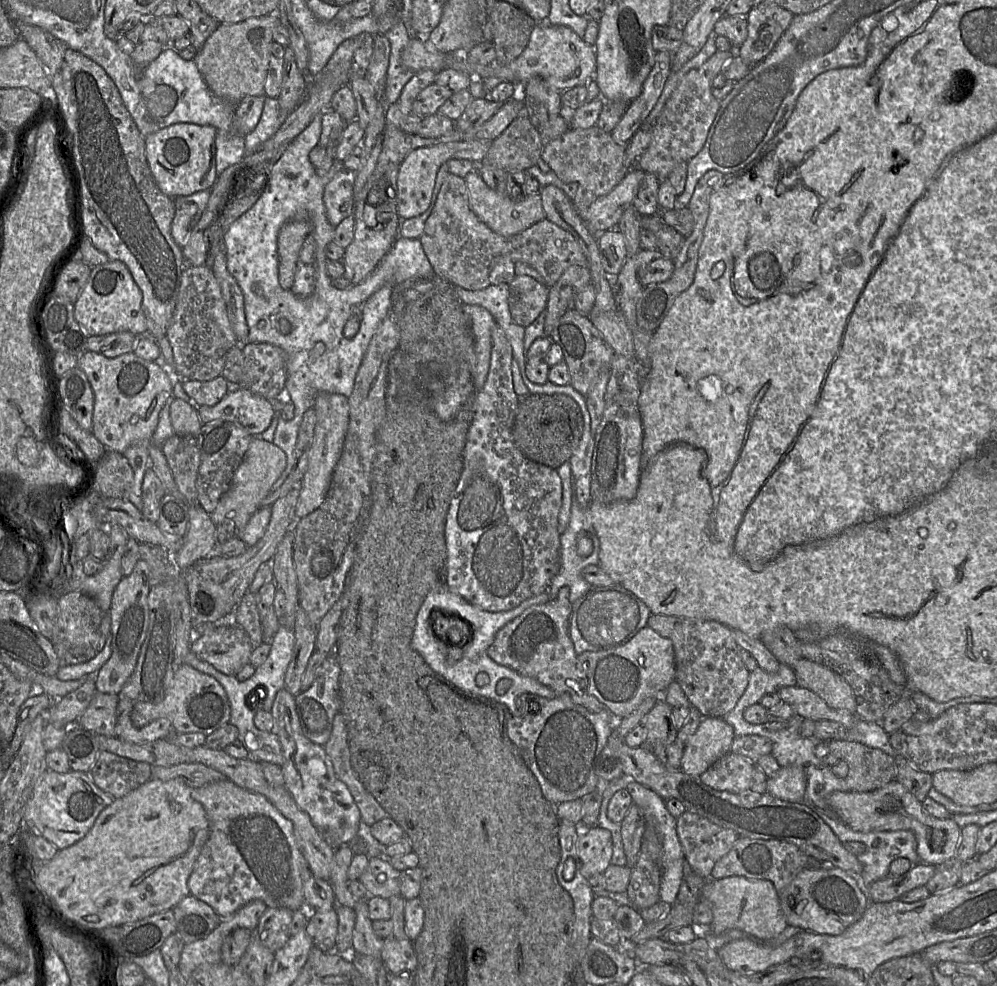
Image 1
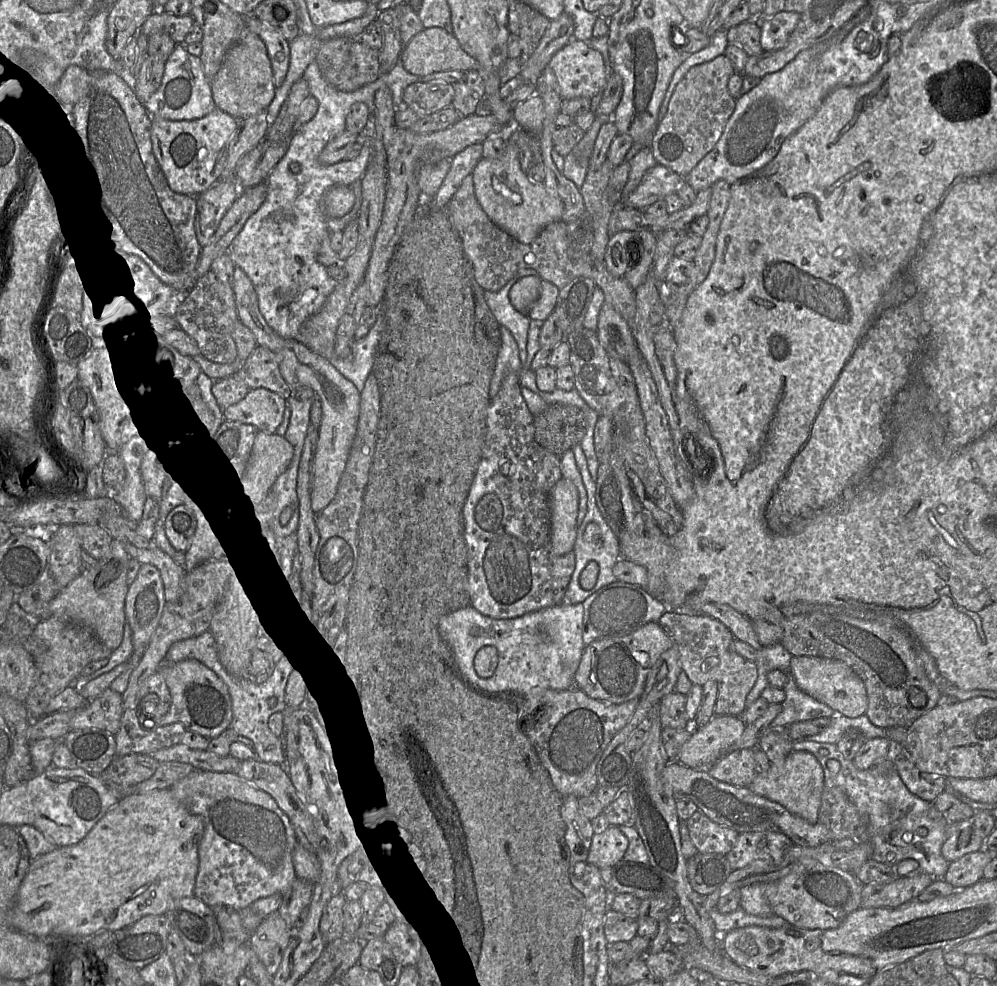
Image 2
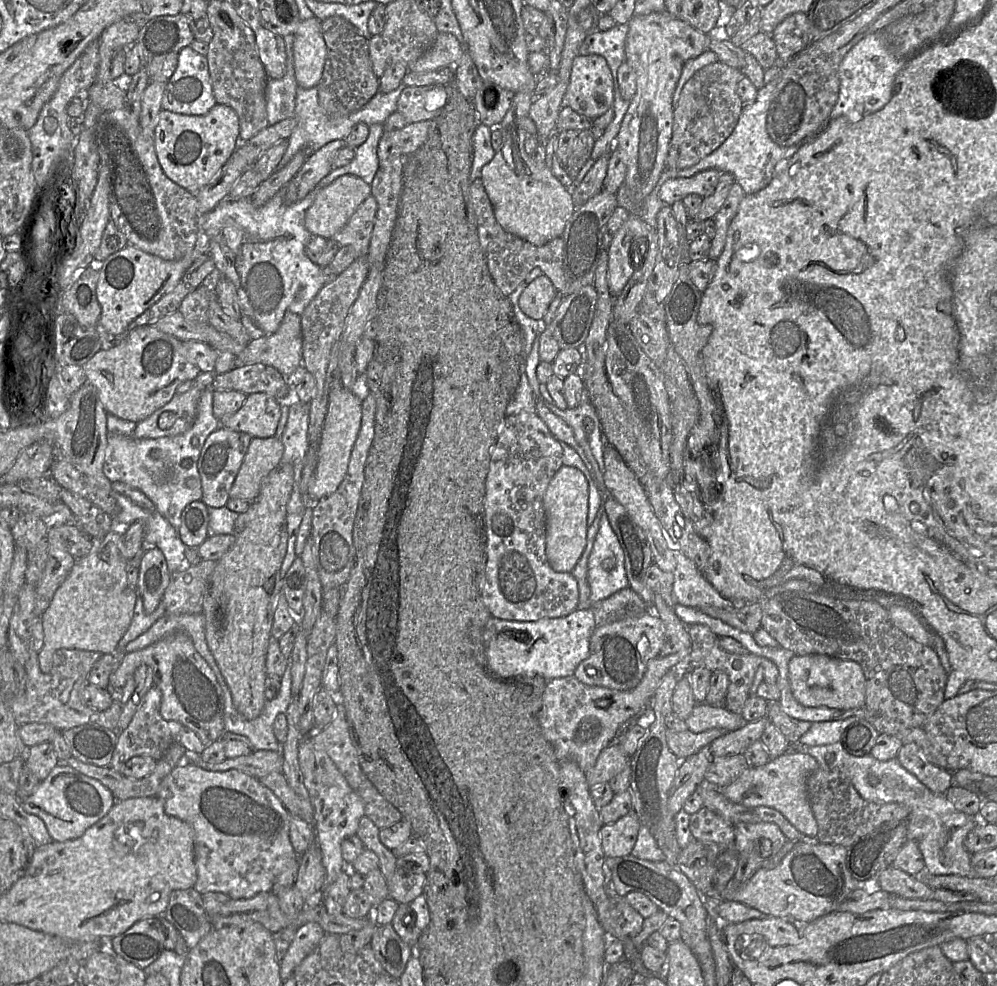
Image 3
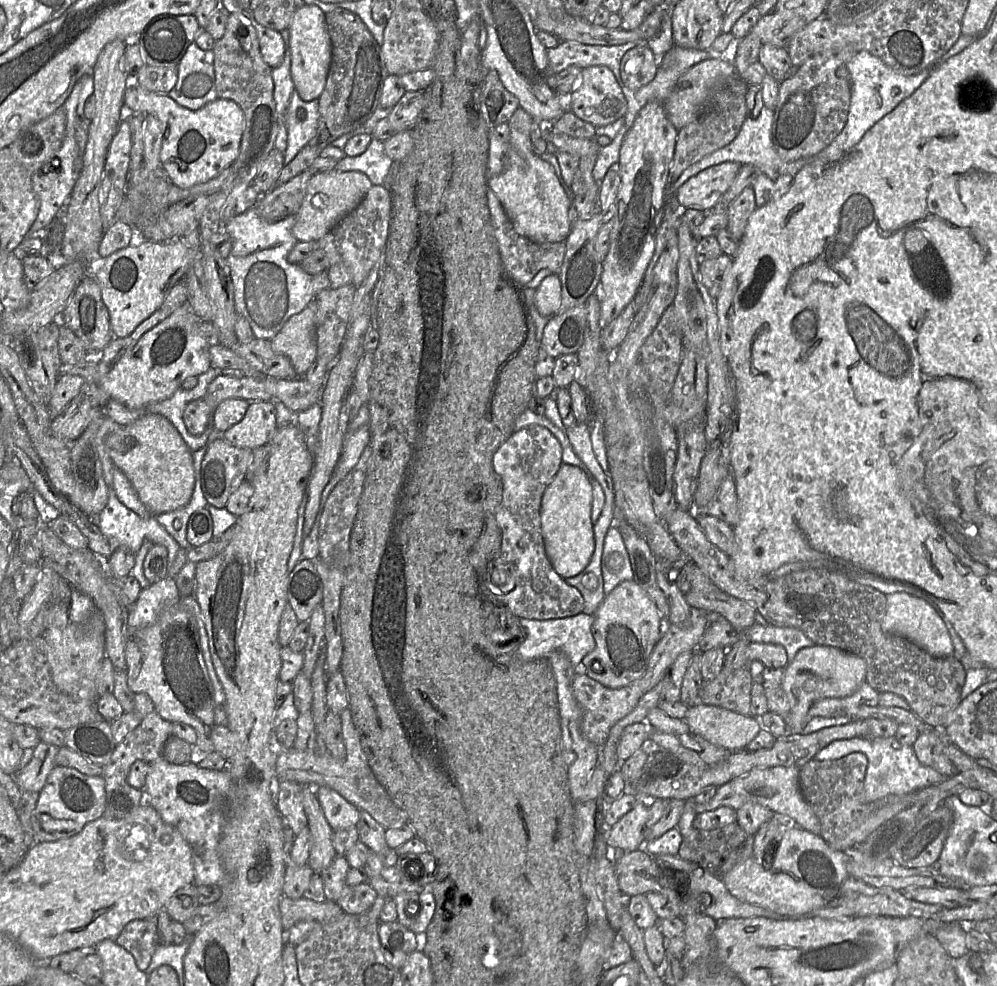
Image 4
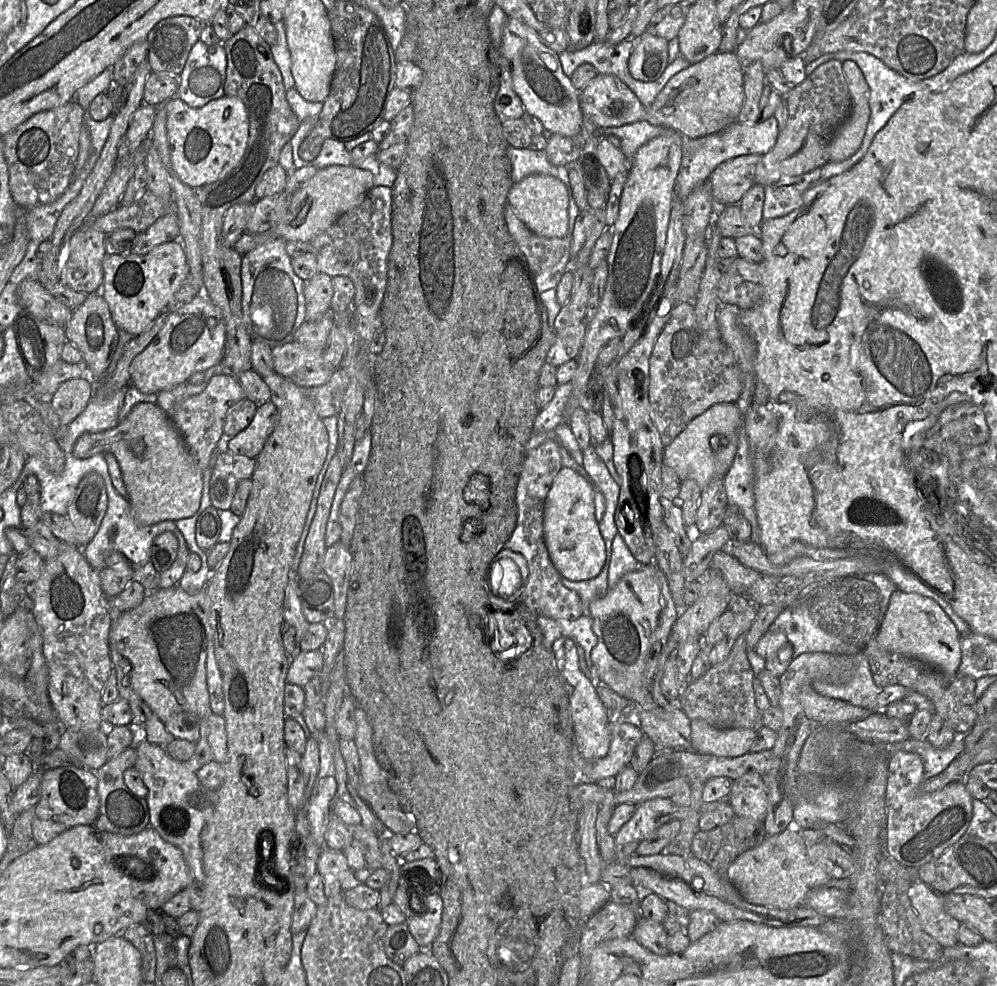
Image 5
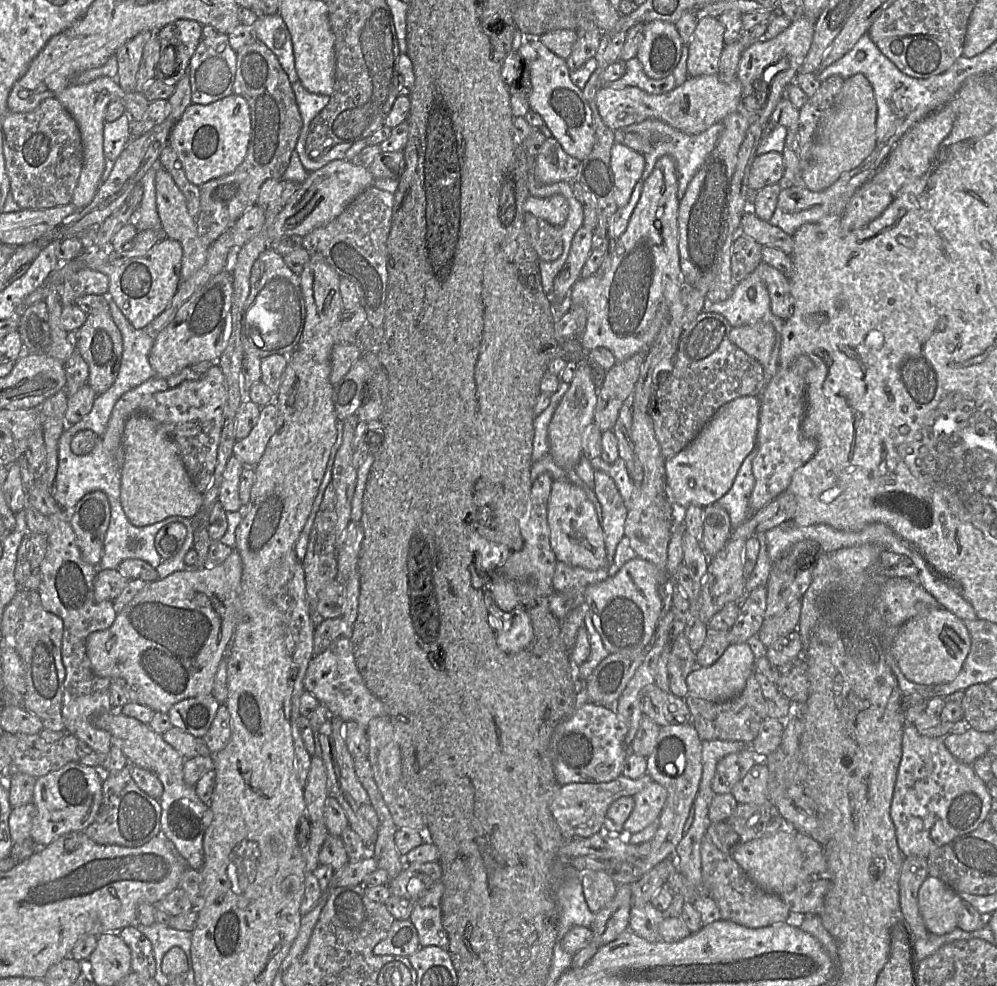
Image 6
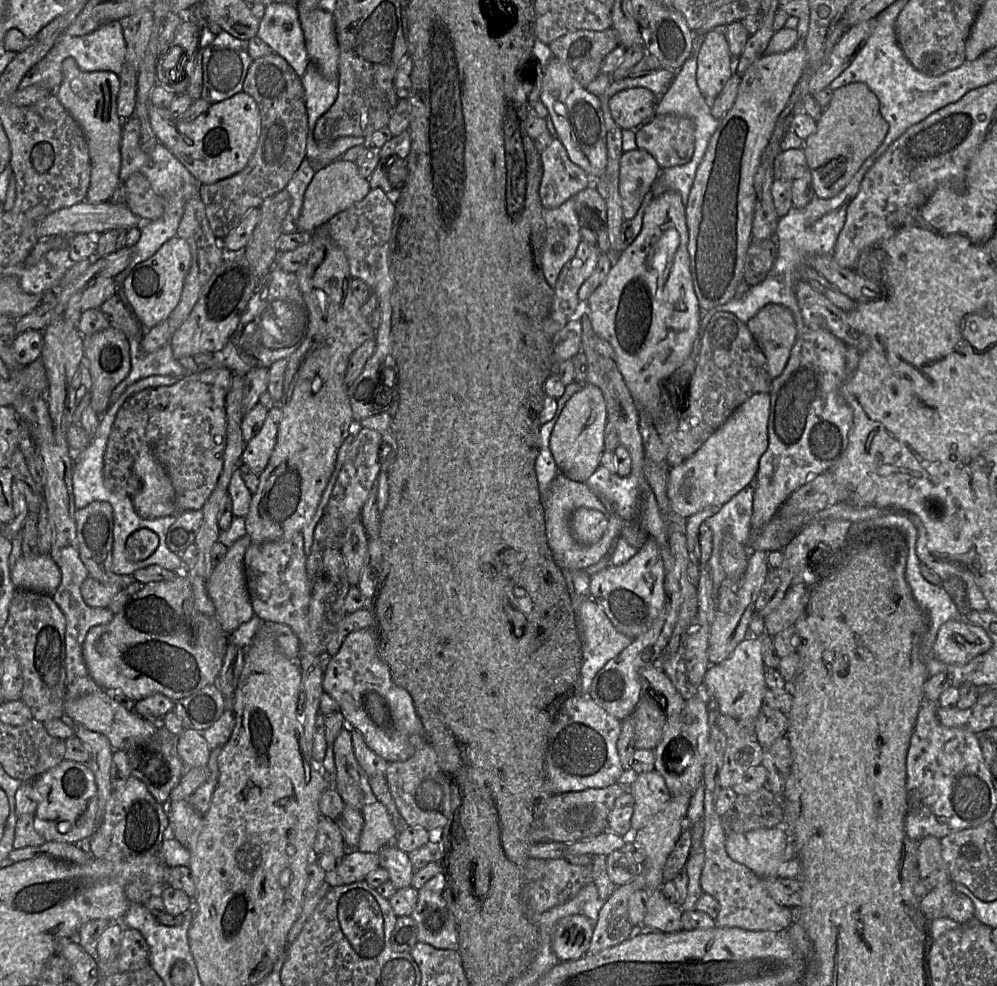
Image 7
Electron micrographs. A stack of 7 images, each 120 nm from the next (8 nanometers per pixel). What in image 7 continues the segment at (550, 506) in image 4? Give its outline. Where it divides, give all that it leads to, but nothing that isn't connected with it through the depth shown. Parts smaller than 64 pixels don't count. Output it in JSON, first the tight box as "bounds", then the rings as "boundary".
{"bounds":[570,507,608,545],"boundary":[[[580,507],[573,511],[570,528],[575,540],[583,545],[597,543],[608,526],[608,515],[599,510]]]}

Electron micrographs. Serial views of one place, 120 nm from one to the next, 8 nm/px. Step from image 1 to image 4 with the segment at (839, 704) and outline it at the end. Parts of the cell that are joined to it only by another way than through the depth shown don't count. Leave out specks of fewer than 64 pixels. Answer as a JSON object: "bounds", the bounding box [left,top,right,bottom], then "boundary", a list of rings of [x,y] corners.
{"bounds":[781,645,866,734],"boundary":[[[814,645],[798,651],[792,663],[786,666],[781,688],[790,706],[790,717],[786,725],[786,734],[801,734],[810,721],[808,711],[819,700],[825,698],[844,698],[852,695],[866,680],[866,662],[859,656],[830,646]]]}

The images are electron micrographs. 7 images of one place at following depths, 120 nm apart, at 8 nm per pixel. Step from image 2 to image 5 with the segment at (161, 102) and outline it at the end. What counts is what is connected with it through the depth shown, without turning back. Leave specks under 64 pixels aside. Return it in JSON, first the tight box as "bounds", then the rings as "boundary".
{"bounds":[176,40,226,108],"boundary":[[[199,40],[179,75],[176,97],[189,107],[202,108],[208,102],[225,96],[226,69],[223,44],[207,45]]]}

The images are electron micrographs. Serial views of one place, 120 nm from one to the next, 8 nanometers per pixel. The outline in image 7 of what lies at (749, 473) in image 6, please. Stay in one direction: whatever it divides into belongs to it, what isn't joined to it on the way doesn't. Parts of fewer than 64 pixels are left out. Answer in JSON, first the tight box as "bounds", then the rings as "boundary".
{"bounds":[703,477,757,600],"boundary":[[[754,477],[748,482],[748,484],[742,490],[740,490],[738,493],[736,493],[729,501],[727,501],[723,505],[719,506],[718,512],[715,515],[713,515],[712,517],[703,521],[707,524],[707,526],[712,531],[712,553],[711,553],[711,557],[708,561],[707,568],[710,572],[710,577],[711,577],[711,580],[713,583],[713,588],[715,591],[715,600],[716,600],[716,593],[719,589],[720,584],[723,583],[723,581],[726,579],[726,573],[720,563],[720,549],[721,549],[721,544],[722,544],[722,540],[723,540],[725,533],[731,534],[731,536],[738,543],[740,543],[744,546],[751,544],[752,540],[754,539],[755,534],[751,529],[750,522],[751,522],[751,514],[752,514],[752,509],[753,509],[753,498],[754,498],[754,493],[755,493],[756,487],[757,487],[757,481],[756,481],[756,477]]]}

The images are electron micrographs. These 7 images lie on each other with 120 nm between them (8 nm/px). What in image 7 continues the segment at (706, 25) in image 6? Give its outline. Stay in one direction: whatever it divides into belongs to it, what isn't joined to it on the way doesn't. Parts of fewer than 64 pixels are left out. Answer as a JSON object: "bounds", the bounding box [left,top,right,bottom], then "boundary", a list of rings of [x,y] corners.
{"bounds":[696,28,735,108],"boundary":[[[723,28],[712,29],[703,35],[696,61],[697,85],[712,108],[715,98],[735,72]]]}

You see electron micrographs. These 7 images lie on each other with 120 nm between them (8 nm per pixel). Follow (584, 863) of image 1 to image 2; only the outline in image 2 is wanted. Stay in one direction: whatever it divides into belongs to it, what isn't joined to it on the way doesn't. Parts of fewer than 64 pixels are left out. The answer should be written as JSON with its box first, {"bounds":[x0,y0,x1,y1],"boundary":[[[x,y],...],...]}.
{"bounds":[588,826,628,869],"boundary":[[[617,826],[594,833],[588,861],[599,869],[613,867],[621,861],[628,847],[628,839]]]}

